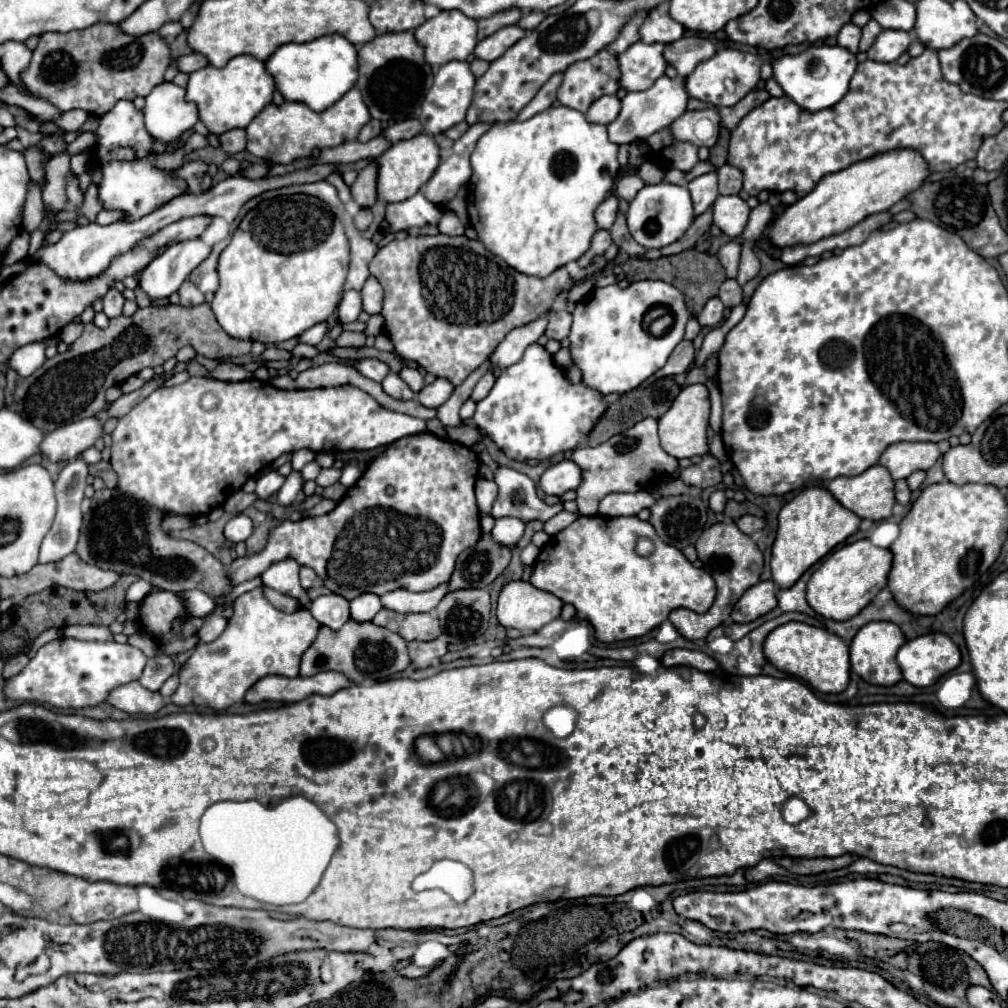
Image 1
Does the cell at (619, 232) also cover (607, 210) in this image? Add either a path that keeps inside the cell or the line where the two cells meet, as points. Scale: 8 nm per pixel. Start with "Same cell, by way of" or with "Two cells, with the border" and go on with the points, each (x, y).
Two cells, with the border (609, 231), (613, 227), (613, 224), (615, 223), (618, 214), (618, 207), (620, 206), (620, 199)

